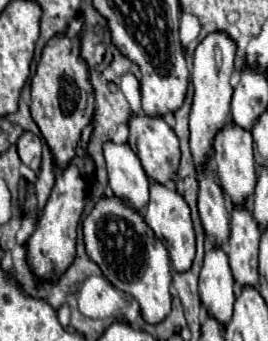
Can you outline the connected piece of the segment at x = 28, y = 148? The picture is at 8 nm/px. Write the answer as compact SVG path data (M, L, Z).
M24 131L20 135L16 147L18 147L18 155L20 155L22 163L38 173L40 159L42 159L42 141L40 141L40 137L30 133L30 131Z

